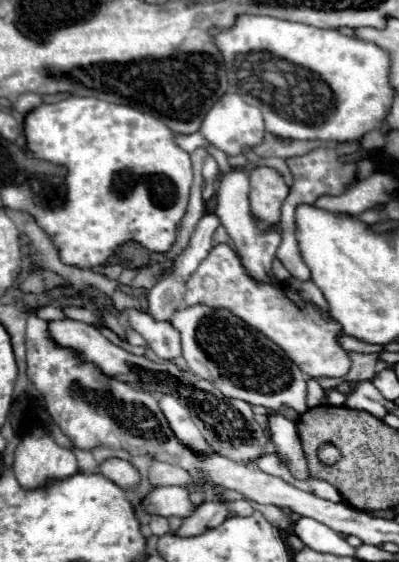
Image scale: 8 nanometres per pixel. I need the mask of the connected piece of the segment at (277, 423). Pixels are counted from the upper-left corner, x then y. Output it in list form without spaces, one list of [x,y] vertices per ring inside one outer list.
[[[267,413],[267,425],[271,431],[271,441],[273,449],[279,455],[279,459],[289,467],[289,471],[297,477],[307,481],[309,479],[309,469],[307,469],[307,459],[301,447],[301,439],[297,433],[295,421],[279,415],[279,413]]]

